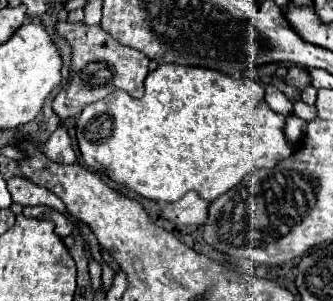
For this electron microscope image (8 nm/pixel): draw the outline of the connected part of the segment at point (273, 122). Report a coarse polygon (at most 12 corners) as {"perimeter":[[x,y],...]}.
{"perimeter":[[162,64],[76,120],[84,164],[214,200],[292,154],[254,80]]}

